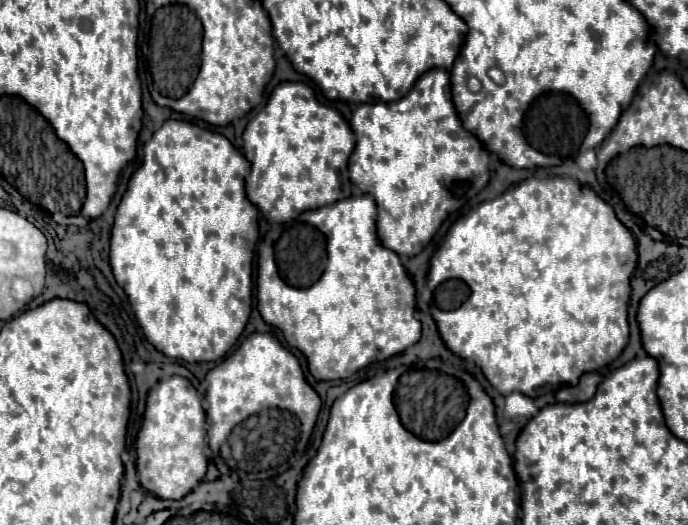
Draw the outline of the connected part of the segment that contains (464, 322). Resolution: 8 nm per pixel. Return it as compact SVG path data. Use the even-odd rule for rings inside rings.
M532 177L522 181L516 189L502 193L494 201L478 205L450 227L446 239L430 259L428 281L426 281L428 287L434 287L430 315L434 317L438 333L446 343L446 347L454 355L474 361L482 369L490 385L500 391L500 395L506 397L508 393L518 391L530 399L536 399L540 397L540 387L542 387L542 395L546 395L548 391L564 385L578 385L584 373L596 371L612 363L622 353L622 349L628 343L626 309L630 301L630 277L634 273L634 267L636 267L636 243L632 239L632 233L616 219L612 207L604 203L590 187L580 187L570 177L548 177L548 179Z

